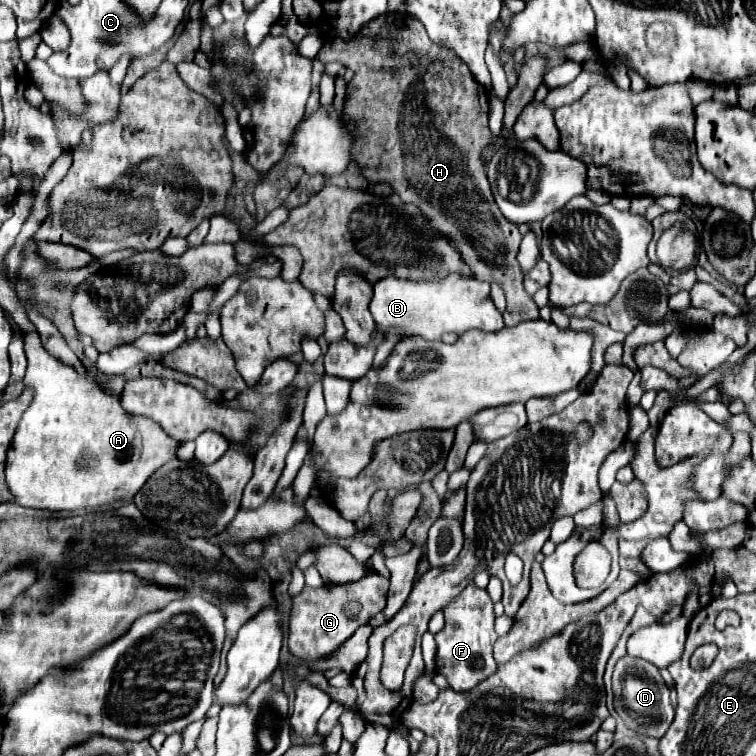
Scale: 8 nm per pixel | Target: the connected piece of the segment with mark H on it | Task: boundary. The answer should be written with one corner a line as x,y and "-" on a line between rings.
389,17
385,29
381,19
373,23
381,23
381,35
375,35
369,27
363,27
351,41
329,39
325,53
321,53
325,55
321,57
323,63
339,61
353,71
353,79
347,83
343,107
347,119
343,119
343,123
349,123
349,129
353,129
353,125
359,125
361,129
359,133
363,139
353,145
357,151
355,163
359,165
361,175
367,181
389,183
393,193
397,193
405,203
417,205
421,213
435,225
435,229
447,237
449,245
461,253
461,259
475,277
483,281
501,281
507,297
507,309
503,313
507,327
539,319
537,305
531,297
527,297
523,289
523,275
517,263
521,245
519,227
499,213
489,181
485,177
483,151
493,139
487,127
489,93
479,93
479,83
463,61
457,61
455,65
451,65
451,61
443,61
443,47
429,41
421,29
411,33
409,23
399,27
393,25

